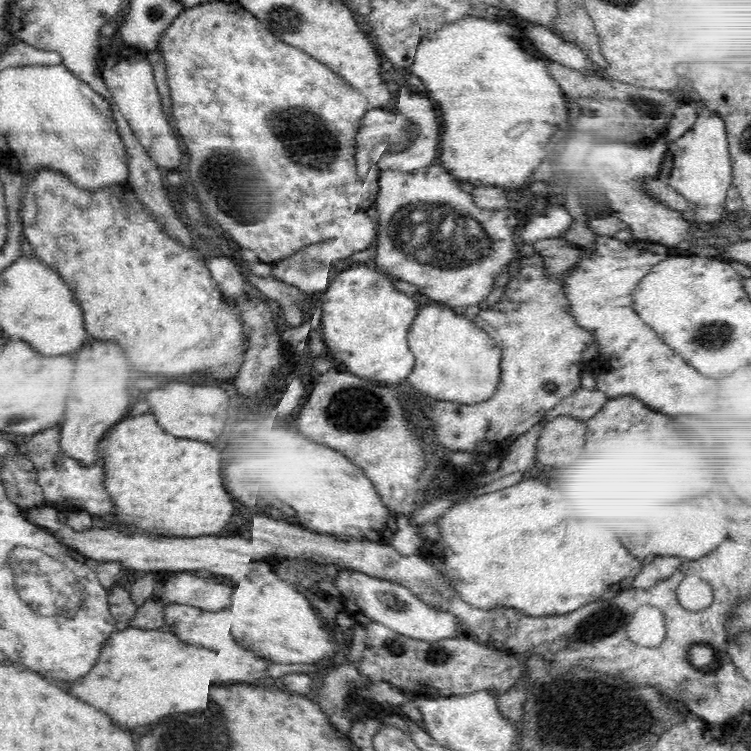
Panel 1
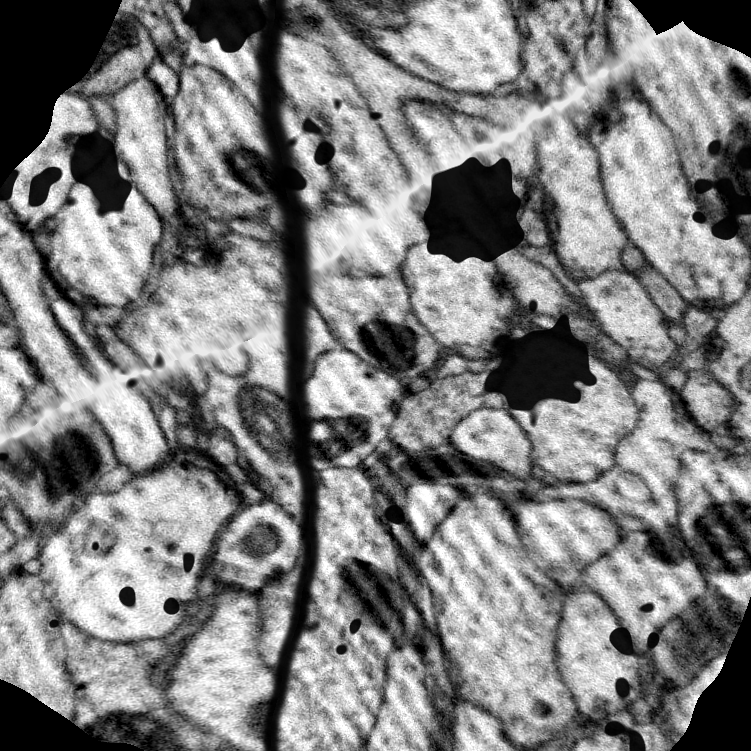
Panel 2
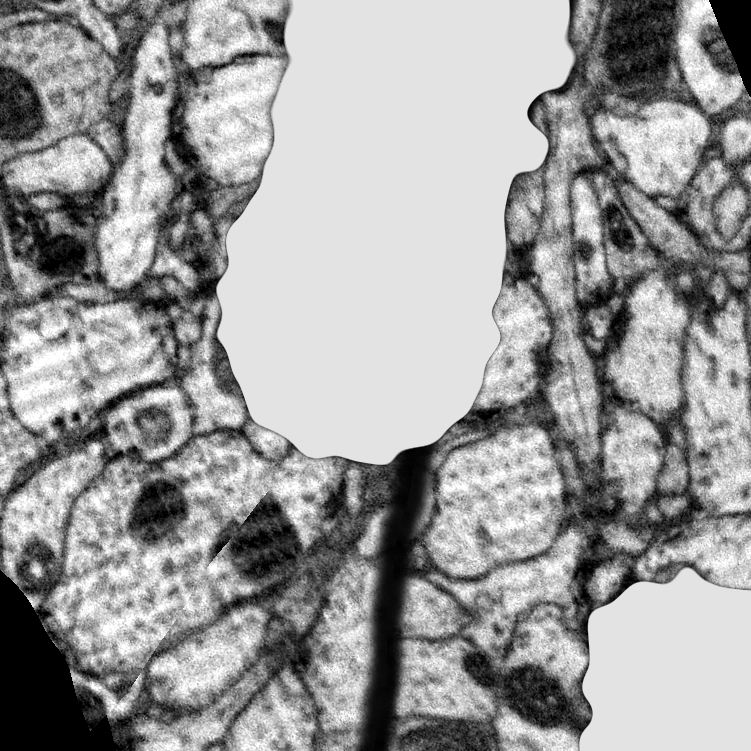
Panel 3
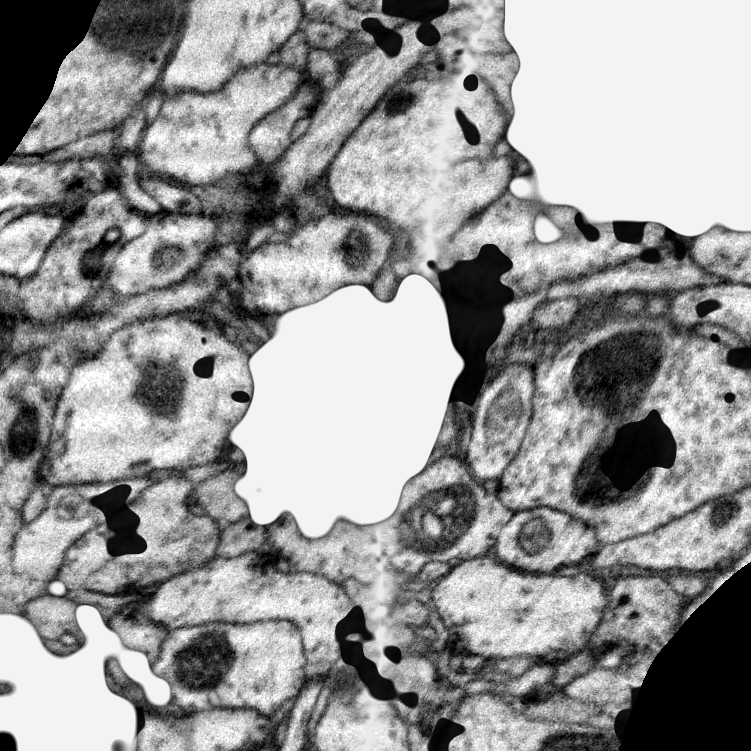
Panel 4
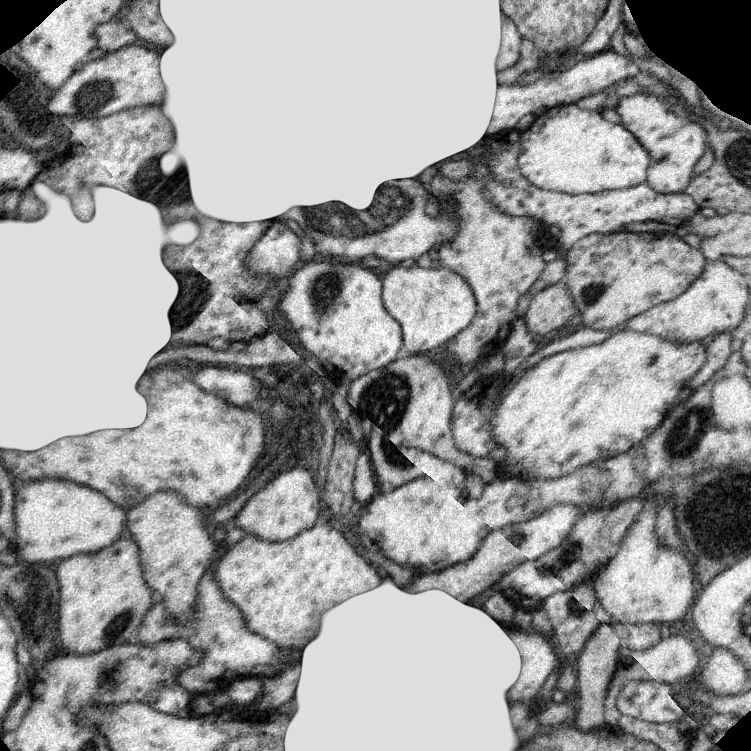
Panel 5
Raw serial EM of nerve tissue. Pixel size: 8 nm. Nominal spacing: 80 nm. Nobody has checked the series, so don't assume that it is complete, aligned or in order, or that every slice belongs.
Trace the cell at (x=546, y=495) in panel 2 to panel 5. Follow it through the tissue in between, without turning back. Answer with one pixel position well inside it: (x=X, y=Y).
(x=233, y=653)

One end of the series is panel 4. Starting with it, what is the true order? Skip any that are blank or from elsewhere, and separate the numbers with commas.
4, 1, 5, 3, 2

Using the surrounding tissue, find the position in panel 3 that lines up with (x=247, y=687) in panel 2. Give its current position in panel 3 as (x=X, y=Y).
(x=45, y=516)

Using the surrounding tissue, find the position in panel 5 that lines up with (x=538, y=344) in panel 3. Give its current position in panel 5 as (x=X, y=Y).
(x=451, y=553)

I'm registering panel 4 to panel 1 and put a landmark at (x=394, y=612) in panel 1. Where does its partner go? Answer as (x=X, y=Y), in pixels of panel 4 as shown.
(x=148, y=255)

